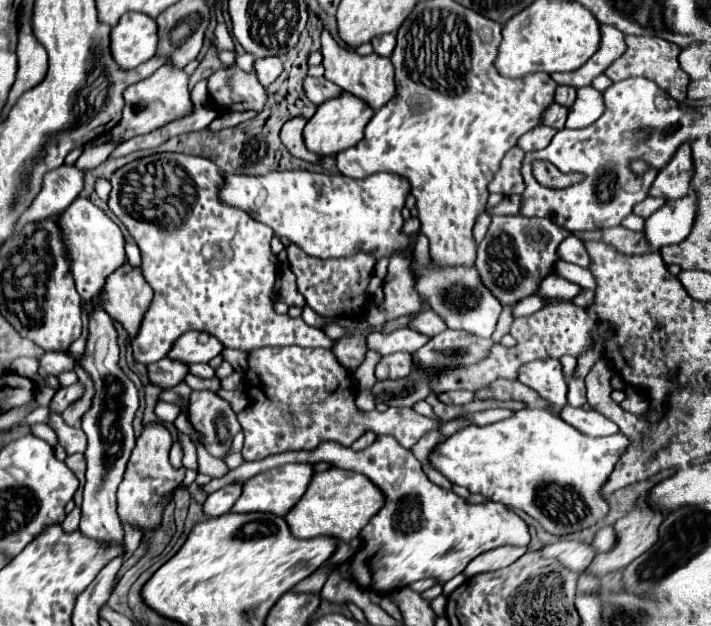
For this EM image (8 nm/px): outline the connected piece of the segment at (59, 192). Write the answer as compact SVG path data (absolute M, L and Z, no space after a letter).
M62 166L62 170L50 170L44 176L40 194L18 218L14 236L18 236L28 222L38 222L62 214L62 210L66 210L84 188L84 174L86 170L80 170L76 166Z

